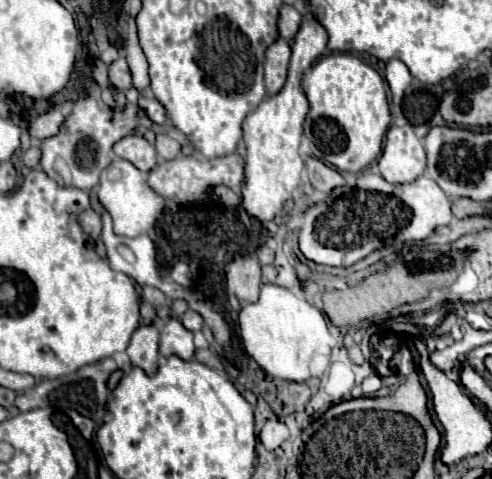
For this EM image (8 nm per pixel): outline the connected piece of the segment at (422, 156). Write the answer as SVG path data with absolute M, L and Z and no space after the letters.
M410 125L388 129L378 169L390 183L410 183L426 171L426 151Z

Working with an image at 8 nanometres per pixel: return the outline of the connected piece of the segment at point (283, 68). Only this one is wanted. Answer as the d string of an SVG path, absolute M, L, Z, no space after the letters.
M278 39L274 41L268 49L266 49L266 63L264 63L264 79L266 79L266 89L270 95L278 93L284 83L286 83L286 75L288 75L288 63L290 63L290 55L292 49L288 45L286 39Z

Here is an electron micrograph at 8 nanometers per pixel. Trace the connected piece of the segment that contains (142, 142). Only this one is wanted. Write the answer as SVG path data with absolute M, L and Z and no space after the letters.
M140 135L122 137L114 145L114 153L118 157L138 165L138 169L142 169L144 173L148 173L156 165L156 151L154 151L154 147Z

